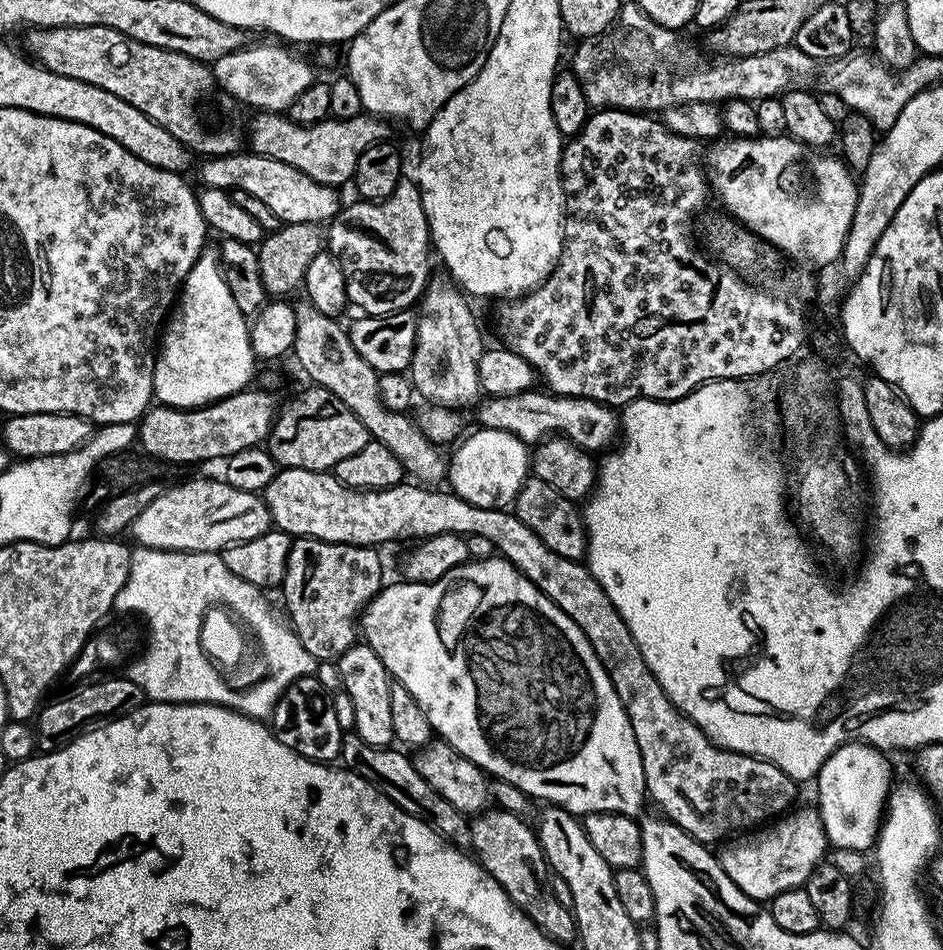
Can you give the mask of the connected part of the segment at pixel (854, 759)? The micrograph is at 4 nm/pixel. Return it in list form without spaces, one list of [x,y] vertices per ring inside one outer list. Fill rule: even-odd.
[[[849,742],[838,746],[814,777],[815,807],[822,818],[822,826],[833,849],[864,852],[876,843],[880,825],[888,806],[888,793],[894,787],[892,764],[881,749],[863,742]]]

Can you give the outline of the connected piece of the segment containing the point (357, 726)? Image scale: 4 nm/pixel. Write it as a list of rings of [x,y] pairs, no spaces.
[[[363,642],[353,644],[338,661],[340,667],[339,687],[350,694],[350,702],[354,702],[354,730],[362,738],[362,742],[370,742],[370,746],[387,748],[395,741],[394,726],[390,723],[390,690],[393,681],[386,666],[382,666],[382,658],[374,654],[371,646]]]

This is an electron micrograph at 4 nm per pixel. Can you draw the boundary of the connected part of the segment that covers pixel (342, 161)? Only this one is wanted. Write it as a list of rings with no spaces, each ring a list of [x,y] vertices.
[[[268,112],[250,124],[251,151],[257,156],[273,156],[278,162],[286,162],[286,166],[294,166],[302,170],[314,182],[341,186],[353,179],[358,166],[358,158],[362,158],[362,150],[387,141],[389,125],[385,121],[371,115],[361,114],[345,120],[319,120],[317,124],[296,124],[280,112]]]

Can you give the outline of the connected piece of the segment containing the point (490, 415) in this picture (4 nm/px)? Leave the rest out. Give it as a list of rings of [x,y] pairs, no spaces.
[[[529,390],[513,396],[488,396],[481,399],[478,404],[480,409],[476,412],[477,418],[480,419],[479,427],[506,430],[529,446],[535,445],[541,438],[559,434],[593,454],[603,453],[617,443],[622,432],[622,420],[617,413],[616,416],[612,413],[615,411],[609,405],[586,398],[553,396],[547,390],[536,391]]]

